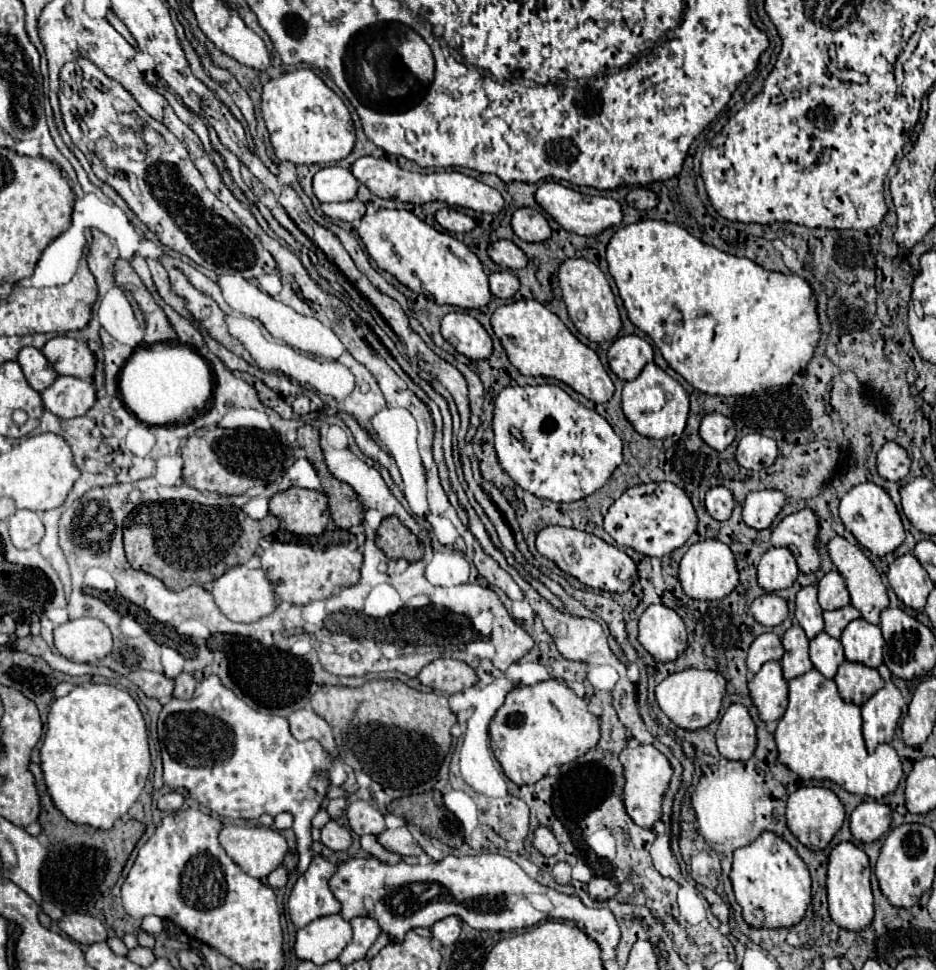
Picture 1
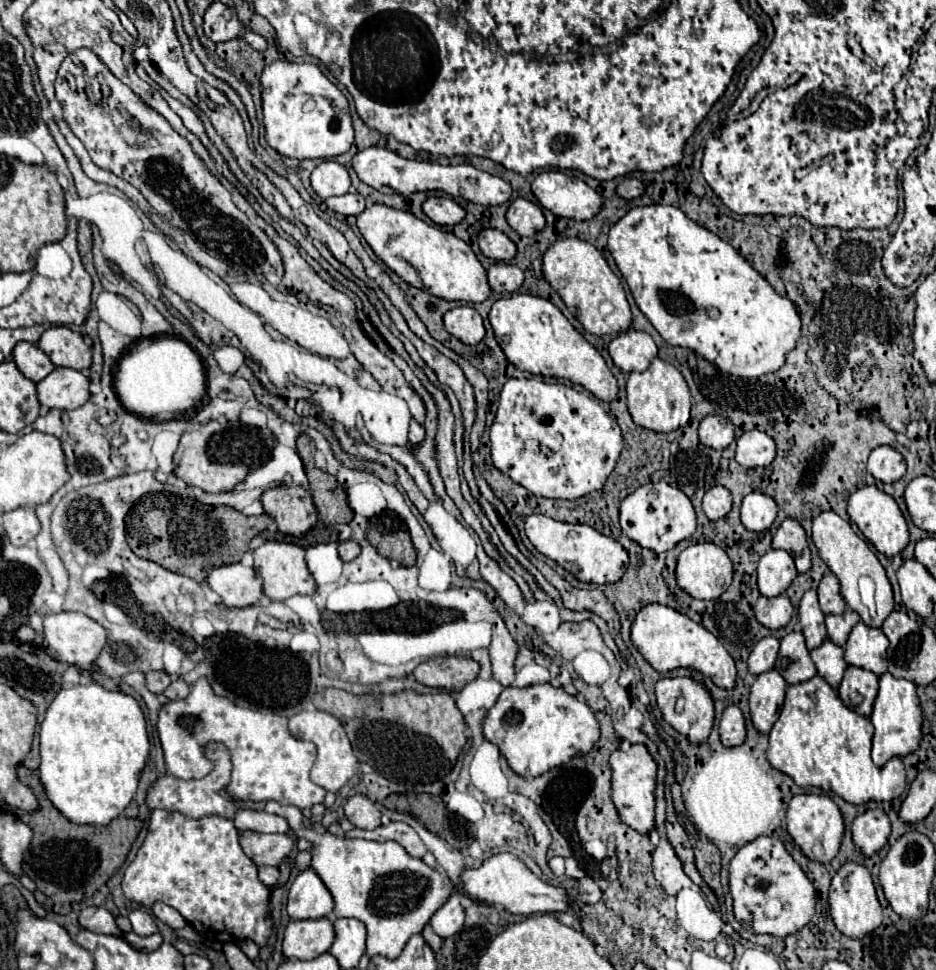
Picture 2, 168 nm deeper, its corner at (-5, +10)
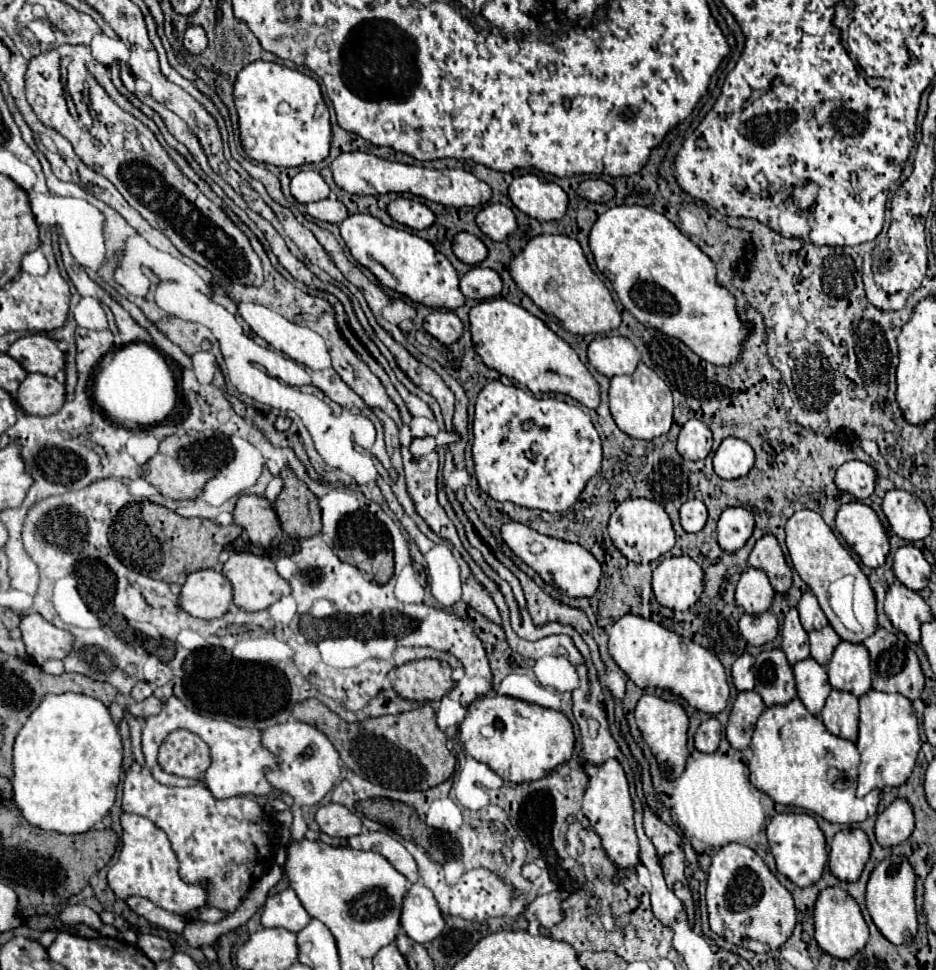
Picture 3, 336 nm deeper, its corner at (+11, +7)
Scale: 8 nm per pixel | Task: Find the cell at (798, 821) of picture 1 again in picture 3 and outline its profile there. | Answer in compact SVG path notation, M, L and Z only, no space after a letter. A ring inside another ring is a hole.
M780 813L768 825L768 843L770 851L776 859L776 867L782 875L786 875L798 887L812 887L824 873L828 863L824 833L820 831L816 819L812 815L796 815L796 813Z

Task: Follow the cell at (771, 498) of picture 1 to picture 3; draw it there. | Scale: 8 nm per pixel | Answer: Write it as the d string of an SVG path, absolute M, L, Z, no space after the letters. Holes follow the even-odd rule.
M728 507L718 521L718 545L726 553L736 553L750 539L754 529L754 517L744 507Z

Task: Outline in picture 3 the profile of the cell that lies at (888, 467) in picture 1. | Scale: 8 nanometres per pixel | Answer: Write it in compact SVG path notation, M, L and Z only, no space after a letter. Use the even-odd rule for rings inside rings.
M862 461L844 463L834 477L834 485L844 493L854 495L856 499L870 497L874 493L874 483L876 483L876 471Z

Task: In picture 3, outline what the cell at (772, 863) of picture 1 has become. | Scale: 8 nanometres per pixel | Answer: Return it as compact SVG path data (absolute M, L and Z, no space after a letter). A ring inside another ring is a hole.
M730 843L712 857L706 885L706 905L710 931L752 953L780 949L796 925L796 909L790 891L780 885L766 863L750 847L740 843Z

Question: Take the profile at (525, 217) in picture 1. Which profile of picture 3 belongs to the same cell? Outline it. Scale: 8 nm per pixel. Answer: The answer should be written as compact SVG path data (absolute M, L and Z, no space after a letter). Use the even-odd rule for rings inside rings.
M492 203L482 207L482 211L476 215L476 225L492 241L504 241L518 227L512 209L508 209L502 203Z

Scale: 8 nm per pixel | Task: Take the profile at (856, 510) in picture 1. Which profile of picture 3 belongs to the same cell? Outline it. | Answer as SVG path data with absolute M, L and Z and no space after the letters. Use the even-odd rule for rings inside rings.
M858 501L842 505L836 515L836 529L866 567L884 565L890 551L888 535L872 507Z

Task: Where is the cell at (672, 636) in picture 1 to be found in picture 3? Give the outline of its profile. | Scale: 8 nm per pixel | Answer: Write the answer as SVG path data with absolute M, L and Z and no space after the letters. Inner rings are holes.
M624 615L612 625L608 639L610 657L616 665L640 687L658 687L672 691L674 695L688 701L690 707L704 711L708 715L718 715L726 709L730 699L730 689L726 681L726 671L722 663L704 647L680 637L674 631L660 627L658 623L638 617Z

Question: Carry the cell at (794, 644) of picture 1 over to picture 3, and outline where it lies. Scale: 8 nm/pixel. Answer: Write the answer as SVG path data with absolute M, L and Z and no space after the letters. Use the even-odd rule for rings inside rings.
M772 649L756 657L756 693L766 707L788 705L796 697L796 683L784 651Z

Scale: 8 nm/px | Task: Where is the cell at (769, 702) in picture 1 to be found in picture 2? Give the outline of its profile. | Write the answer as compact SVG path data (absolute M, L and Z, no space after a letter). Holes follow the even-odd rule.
M776 668L762 672L750 690L750 714L754 726L768 734L772 724L776 722L776 716L782 710L784 704L784 692L786 692L786 680L780 676Z

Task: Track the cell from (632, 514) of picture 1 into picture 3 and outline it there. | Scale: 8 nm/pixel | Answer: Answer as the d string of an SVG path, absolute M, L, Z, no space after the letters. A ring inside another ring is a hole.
M628 499L616 507L608 521L608 533L614 547L634 563L652 563L674 547L674 529L666 511L648 499Z

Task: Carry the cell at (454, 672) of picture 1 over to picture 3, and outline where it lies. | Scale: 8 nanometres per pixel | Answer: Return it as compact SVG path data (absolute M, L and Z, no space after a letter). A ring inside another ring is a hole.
M418 659L394 667L388 673L388 679L398 697L426 703L440 701L454 687L450 673L452 669L446 661Z

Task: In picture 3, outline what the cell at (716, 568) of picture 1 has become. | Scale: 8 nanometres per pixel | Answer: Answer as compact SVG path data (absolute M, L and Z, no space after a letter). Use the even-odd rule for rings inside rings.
M688 555L664 559L652 575L652 591L662 607L674 611L690 609L702 595L704 573Z

